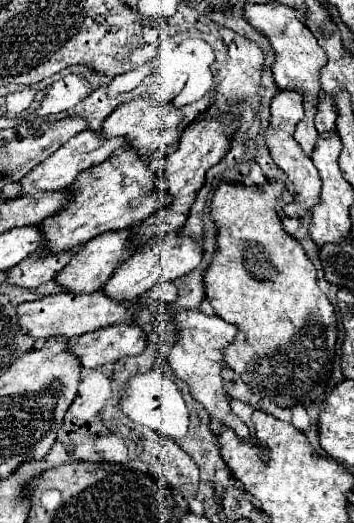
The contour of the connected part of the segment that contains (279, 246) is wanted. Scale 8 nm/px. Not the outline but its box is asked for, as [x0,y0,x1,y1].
[204,181,338,415]

